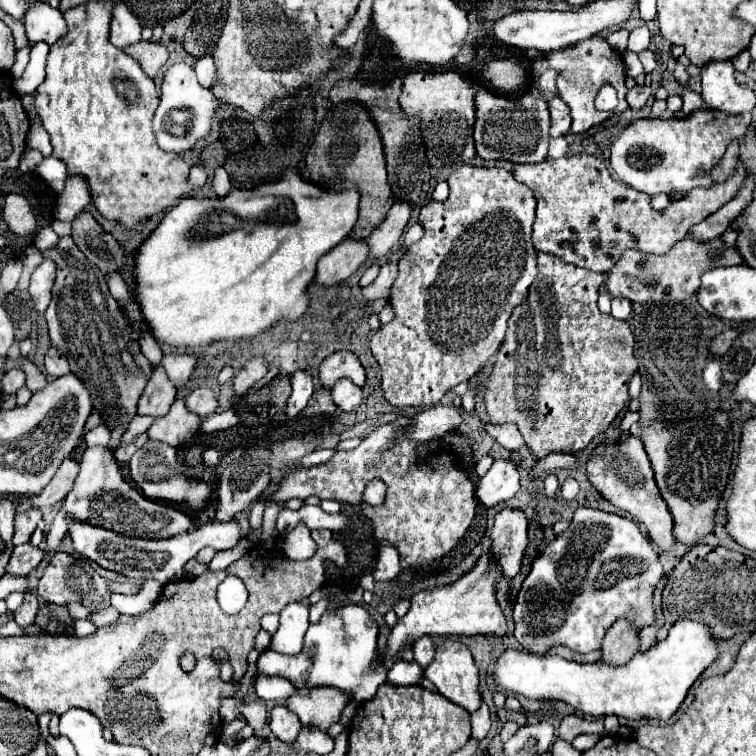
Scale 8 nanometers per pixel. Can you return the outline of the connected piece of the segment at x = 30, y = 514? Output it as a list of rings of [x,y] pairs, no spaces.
[[[38,509],[24,511],[16,515],[16,529],[14,529],[14,545],[24,545],[30,541],[30,535],[34,533],[38,521],[42,519]]]

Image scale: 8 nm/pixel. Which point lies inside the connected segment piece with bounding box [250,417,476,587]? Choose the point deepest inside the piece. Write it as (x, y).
(430, 502)

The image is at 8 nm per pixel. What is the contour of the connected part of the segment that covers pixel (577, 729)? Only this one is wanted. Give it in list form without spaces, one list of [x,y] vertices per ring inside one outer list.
[[[568,715],[562,719],[560,727],[558,727],[558,737],[562,741],[572,741],[574,737],[582,735],[582,733],[598,733],[600,737],[604,735],[604,723],[602,721],[584,721],[582,717],[574,717],[574,715]]]

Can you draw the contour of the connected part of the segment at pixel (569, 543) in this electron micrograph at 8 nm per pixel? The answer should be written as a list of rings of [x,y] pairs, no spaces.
[[[580,507],[576,509],[570,527],[546,545],[546,549],[534,561],[532,571],[524,579],[514,603],[514,637],[526,651],[536,655],[544,655],[556,645],[570,647],[576,653],[596,651],[600,649],[606,631],[622,615],[628,617],[638,629],[654,623],[652,593],[662,575],[664,571],[656,551],[650,547],[650,541],[640,533],[632,519]]]

